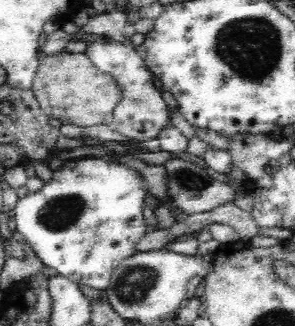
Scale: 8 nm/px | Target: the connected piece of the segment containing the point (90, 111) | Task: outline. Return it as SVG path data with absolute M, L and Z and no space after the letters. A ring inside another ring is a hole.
M66 50L43 55L33 74L29 92L33 94L45 116L83 127L105 124L106 118L119 100L115 80L110 74L98 70L88 53Z

